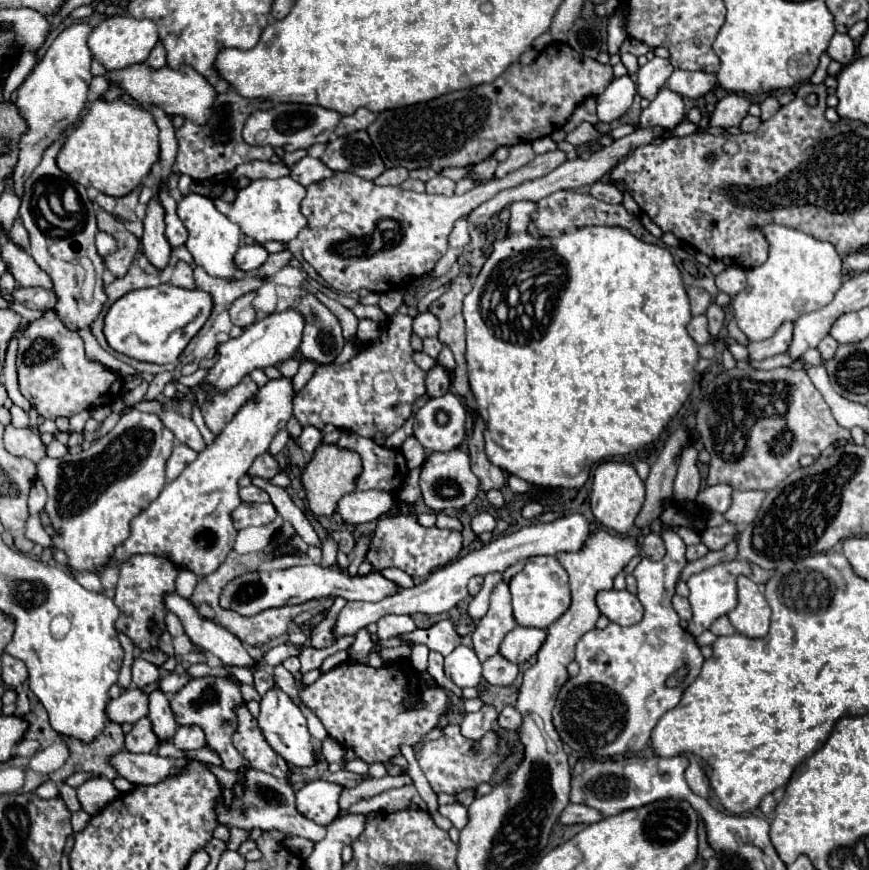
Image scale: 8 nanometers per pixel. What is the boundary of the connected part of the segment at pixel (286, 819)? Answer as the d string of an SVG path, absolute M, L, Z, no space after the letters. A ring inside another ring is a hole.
M206 765L218 779L220 789L234 789L236 783L244 785L242 795L234 795L232 797L232 805L226 807L224 805L224 797L220 795L216 799L216 819L220 825L226 827L240 827L240 829L262 829L262 831L272 831L278 829L286 835L298 835L304 839L310 839L312 843L318 843L320 839L326 837L326 829L322 825L316 825L314 821L306 819L298 809L296 809L296 795L294 789L286 783L286 781L278 781L276 777L272 777L270 773L264 771L256 771L256 769L248 769L246 773L236 773L236 771L228 771L224 767L218 765Z

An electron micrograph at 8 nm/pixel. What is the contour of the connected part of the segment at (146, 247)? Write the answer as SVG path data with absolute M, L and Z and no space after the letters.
M156 197L148 203L148 211L144 219L142 253L156 269L164 269L170 263L172 247L164 237L164 209Z

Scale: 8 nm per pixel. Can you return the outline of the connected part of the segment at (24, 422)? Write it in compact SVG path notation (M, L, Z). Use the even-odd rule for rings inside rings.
M12 405L10 413L12 413L12 425L14 427L28 427L28 413L24 409Z

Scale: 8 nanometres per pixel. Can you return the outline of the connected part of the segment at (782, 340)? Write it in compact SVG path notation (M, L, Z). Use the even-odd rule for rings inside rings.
M792 321L782 323L778 327L778 331L770 339L764 339L764 341L748 345L750 357L760 361L760 359L766 359L766 357L772 357L772 355L778 355L778 353L786 353L788 347L790 347L792 331L794 331L794 323Z

